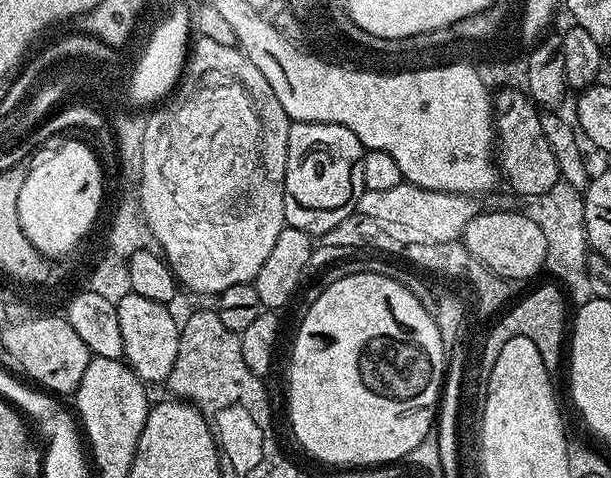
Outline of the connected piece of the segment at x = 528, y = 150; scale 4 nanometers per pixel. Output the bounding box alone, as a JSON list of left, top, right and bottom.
[495,91,561,199]

